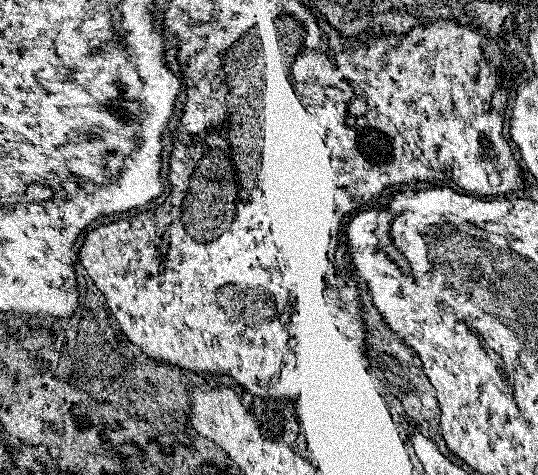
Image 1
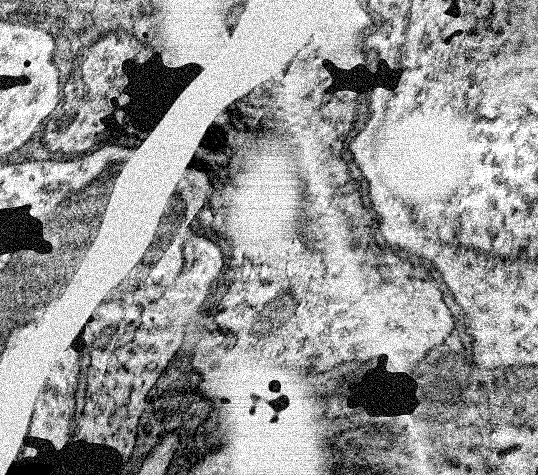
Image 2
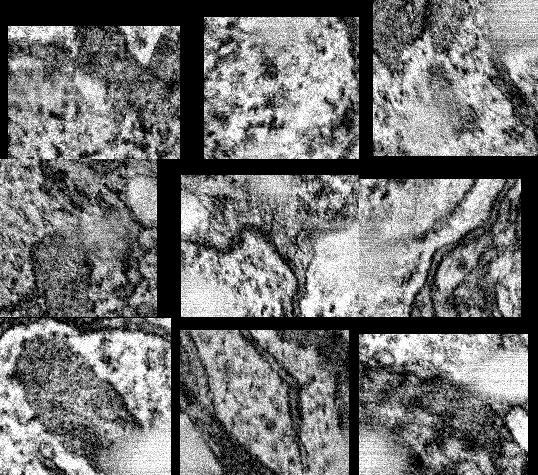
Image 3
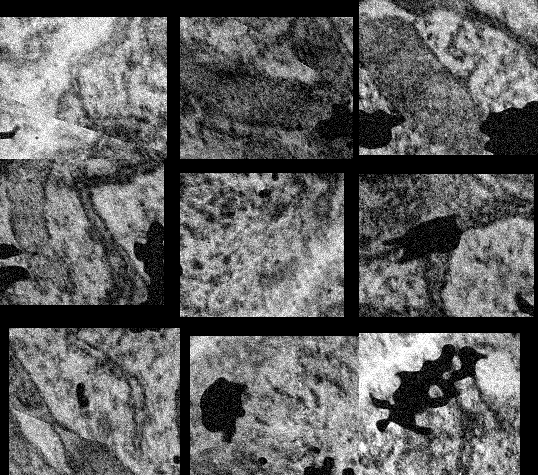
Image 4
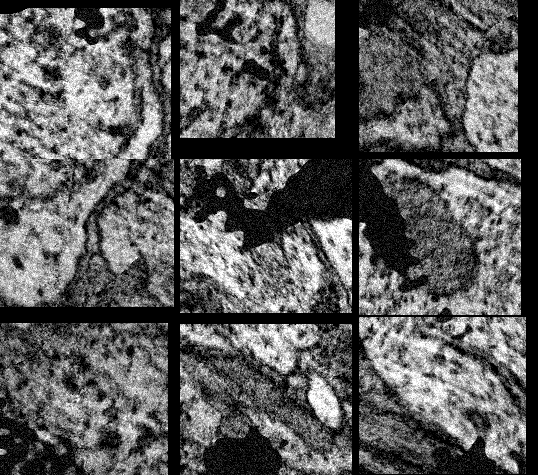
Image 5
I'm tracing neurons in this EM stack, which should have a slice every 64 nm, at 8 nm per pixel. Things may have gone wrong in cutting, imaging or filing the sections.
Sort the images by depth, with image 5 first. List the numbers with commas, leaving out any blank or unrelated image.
5, 4, 3, 2, 1

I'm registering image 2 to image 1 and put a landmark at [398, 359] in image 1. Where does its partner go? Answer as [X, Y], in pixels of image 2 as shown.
[164, 391]

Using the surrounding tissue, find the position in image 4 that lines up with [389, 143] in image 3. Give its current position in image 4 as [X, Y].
[198, 37]

